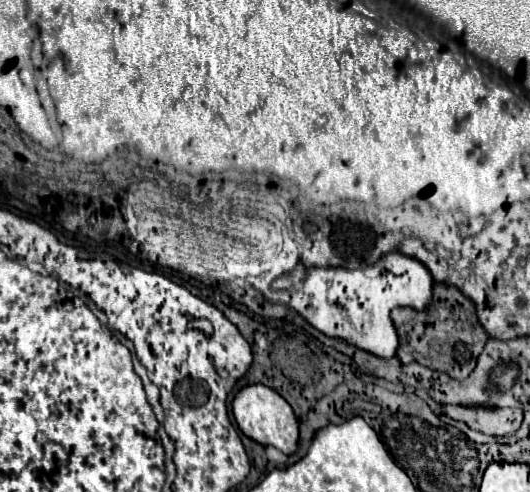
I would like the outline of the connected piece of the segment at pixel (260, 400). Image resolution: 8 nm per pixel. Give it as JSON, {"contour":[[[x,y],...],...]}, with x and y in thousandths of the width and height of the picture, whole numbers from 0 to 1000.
{"contour":[[[470,783],[455,791],[440,811],[440,843],[451,872],[477,896],[492,904],[515,904],[530,913],[538,925],[553,925],[564,913],[564,856],[549,823],[511,787]]]}

